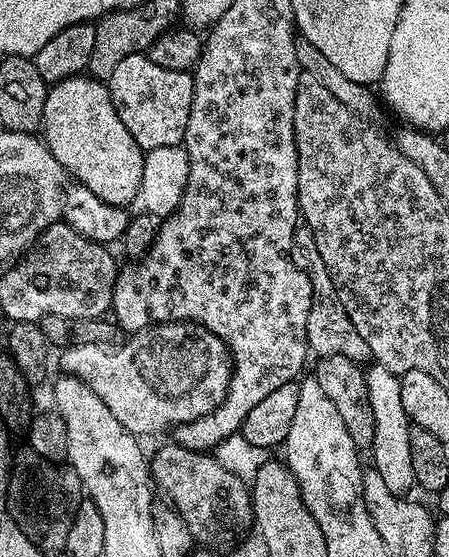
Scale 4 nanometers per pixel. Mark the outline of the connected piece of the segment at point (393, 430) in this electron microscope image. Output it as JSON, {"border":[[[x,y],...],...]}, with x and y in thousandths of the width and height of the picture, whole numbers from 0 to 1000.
{"border":[[[831,654],[813,664],[813,688],[831,749],[829,842],[840,844],[844,855],[853,855],[853,869],[862,869],[862,878],[871,885],[886,890],[909,889],[909,880],[922,878],[924,867],[915,840],[915,783],[911,781],[915,759],[906,740],[898,740],[898,725],[889,711],[893,680],[862,661]]]}

